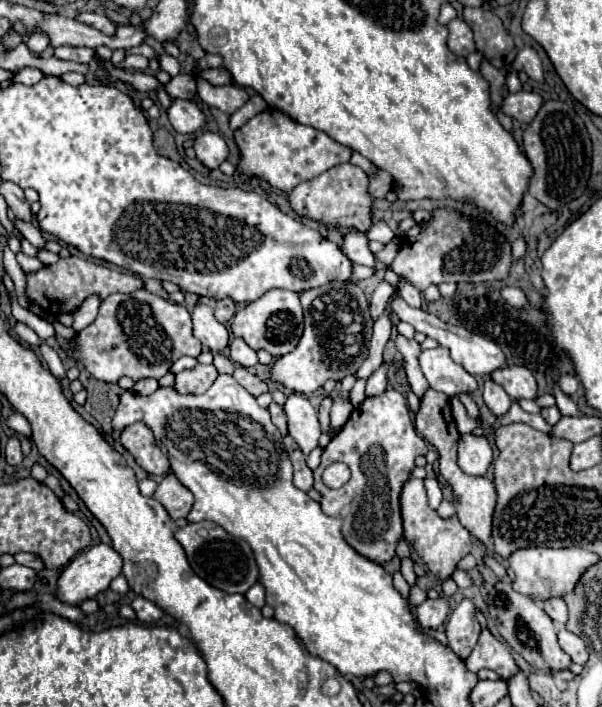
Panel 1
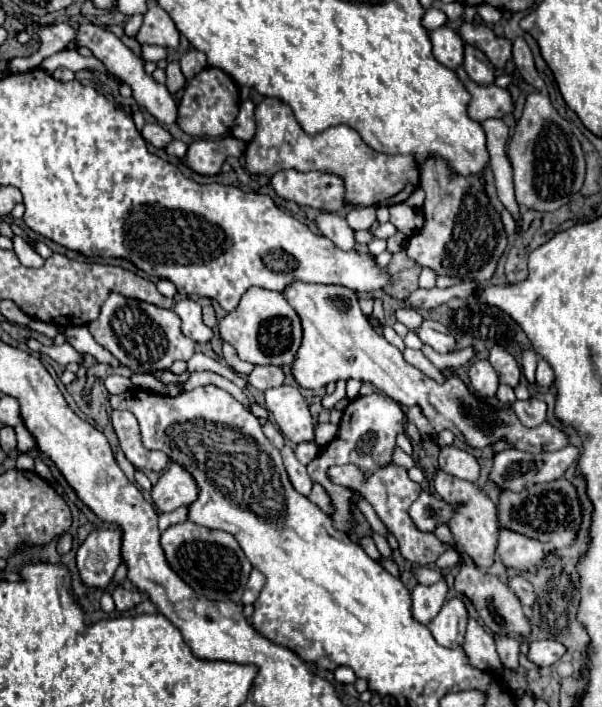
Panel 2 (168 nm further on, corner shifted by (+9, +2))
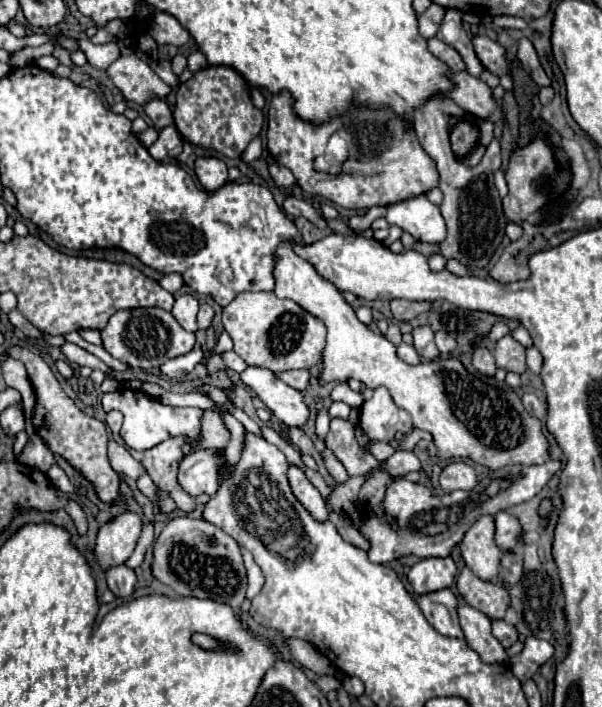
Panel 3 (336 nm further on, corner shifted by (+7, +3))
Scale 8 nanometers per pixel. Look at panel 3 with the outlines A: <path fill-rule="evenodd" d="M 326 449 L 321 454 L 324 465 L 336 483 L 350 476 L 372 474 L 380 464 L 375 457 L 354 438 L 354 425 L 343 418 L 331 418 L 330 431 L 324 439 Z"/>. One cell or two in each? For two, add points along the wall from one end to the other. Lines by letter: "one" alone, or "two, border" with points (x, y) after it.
A: two, border (326, 449), (344, 467), (349, 476)

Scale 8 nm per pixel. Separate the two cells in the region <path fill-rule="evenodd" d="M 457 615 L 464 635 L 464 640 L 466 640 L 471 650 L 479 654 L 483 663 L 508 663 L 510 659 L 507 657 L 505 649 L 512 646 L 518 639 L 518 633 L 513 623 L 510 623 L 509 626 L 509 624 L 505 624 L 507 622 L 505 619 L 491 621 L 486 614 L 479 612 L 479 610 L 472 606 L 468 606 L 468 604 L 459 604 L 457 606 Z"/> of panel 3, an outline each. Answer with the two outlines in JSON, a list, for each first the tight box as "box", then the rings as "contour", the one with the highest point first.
[{"box":[457,604,510,664],"contour":[[[468,604],[457,606],[459,623],[471,650],[477,652],[483,663],[507,664],[510,660],[505,647],[492,634],[492,621],[483,612]]]},{"box":[492,619,518,649],"contour":[[[505,619],[492,621],[492,634],[505,649],[512,646],[518,639],[518,633],[514,628],[514,624],[510,623],[509,626],[509,624],[505,624],[506,622],[507,620]]]}]

